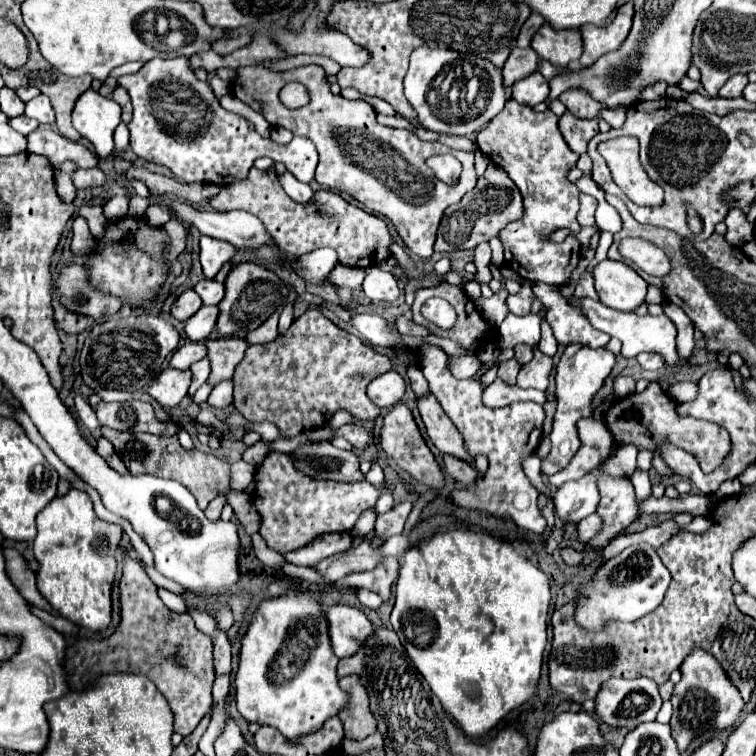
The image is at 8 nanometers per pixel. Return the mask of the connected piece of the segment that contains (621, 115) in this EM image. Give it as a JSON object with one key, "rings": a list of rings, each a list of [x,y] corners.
{"rings":[[[604,108],[600,114],[612,128],[620,128],[626,120],[626,108]]]}

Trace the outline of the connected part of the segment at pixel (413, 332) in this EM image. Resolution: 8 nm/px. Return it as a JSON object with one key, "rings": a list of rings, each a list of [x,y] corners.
{"rings":[[[400,316],[396,322],[394,322],[394,328],[404,334],[404,336],[428,336],[430,332],[418,324],[414,324],[412,320],[406,320],[404,316]]]}

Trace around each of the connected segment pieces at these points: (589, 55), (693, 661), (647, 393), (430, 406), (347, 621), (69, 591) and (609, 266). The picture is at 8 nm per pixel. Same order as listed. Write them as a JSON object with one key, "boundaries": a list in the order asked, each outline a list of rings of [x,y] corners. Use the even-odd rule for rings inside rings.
{"boundaries":[[[[628,2],[618,8],[616,18],[608,26],[602,26],[602,28],[592,24],[582,26],[580,32],[584,40],[584,52],[580,56],[580,64],[584,68],[592,66],[602,54],[610,50],[618,50],[632,28],[632,18],[634,18],[634,6],[632,2]]],[[[694,648],[686,656],[686,660],[680,666],[680,672],[682,672],[682,680],[674,686],[674,694],[670,700],[674,708],[670,728],[672,728],[672,738],[676,740],[680,752],[684,752],[694,736],[706,730],[730,728],[738,720],[744,700],[728,680],[728,674],[720,666],[720,662],[702,648]],[[686,736],[692,736],[692,738],[686,738]]],[[[648,384],[648,388],[642,394],[632,394],[620,402],[614,402],[604,422],[608,430],[612,432],[614,440],[618,442],[618,446],[624,444],[624,440],[632,440],[632,444],[636,444],[640,450],[642,448],[652,450],[654,452],[652,464],[662,476],[672,476],[670,468],[664,464],[664,460],[660,460],[662,442],[672,442],[680,446],[682,450],[690,452],[698,460],[702,472],[706,474],[716,470],[730,452],[730,436],[728,432],[724,432],[724,428],[710,422],[698,422],[696,418],[690,418],[690,416],[680,418],[676,414],[676,404],[666,396],[666,392],[658,384]]],[[[428,394],[426,398],[418,400],[418,408],[420,408],[422,420],[424,420],[426,432],[428,432],[430,440],[434,442],[434,446],[444,454],[452,454],[460,460],[466,460],[468,464],[474,464],[472,456],[468,454],[468,450],[464,446],[462,434],[456,430],[456,426],[446,416],[446,412],[440,408],[438,400]]],[[[328,606],[324,610],[328,622],[330,646],[338,658],[346,658],[360,650],[358,640],[364,640],[372,634],[372,622],[364,612],[352,606]]],[[[70,488],[64,496],[56,496],[44,510],[38,512],[36,524],[38,524],[38,536],[34,540],[34,556],[40,562],[40,572],[36,574],[40,594],[64,618],[80,626],[86,626],[90,630],[104,630],[112,620],[110,592],[112,592],[112,580],[116,574],[114,554],[122,538],[122,526],[100,520],[92,508],[90,496],[78,488]]],[[[600,262],[594,268],[594,282],[600,302],[608,308],[634,312],[640,304],[644,304],[648,284],[640,278],[636,270],[632,270],[624,262]]]]}

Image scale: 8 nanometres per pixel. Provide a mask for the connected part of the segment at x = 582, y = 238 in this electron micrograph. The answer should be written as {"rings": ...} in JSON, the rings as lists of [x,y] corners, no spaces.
{"rings":[[[592,226],[592,227],[581,227],[580,231],[576,233],[576,238],[579,241],[581,245],[582,252],[585,252],[586,249],[589,247],[589,242],[591,237],[598,231],[598,227]]]}

